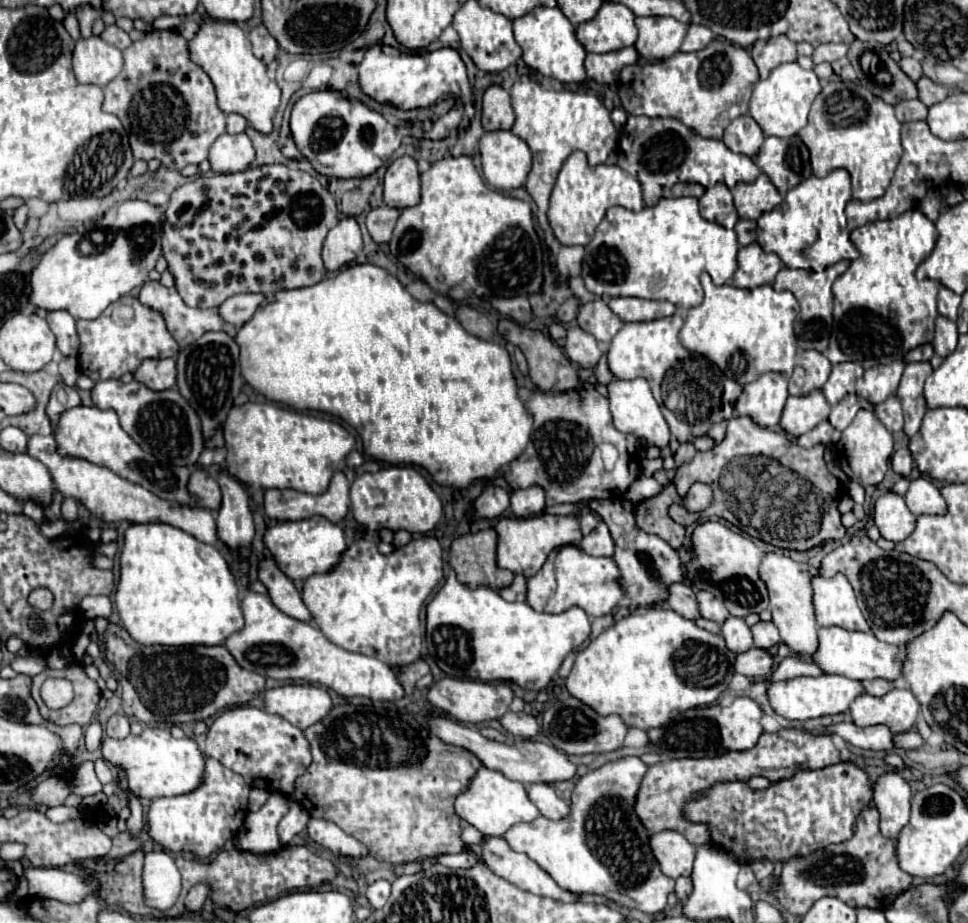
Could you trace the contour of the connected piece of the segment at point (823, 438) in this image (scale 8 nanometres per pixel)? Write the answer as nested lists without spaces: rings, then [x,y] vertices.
[[[825,420],[825,422],[817,424],[813,430],[809,430],[807,434],[799,436],[797,442],[799,442],[799,446],[803,446],[803,448],[811,448],[811,446],[815,446],[815,444],[827,444],[829,438],[831,438],[831,434],[833,434],[833,426]]]

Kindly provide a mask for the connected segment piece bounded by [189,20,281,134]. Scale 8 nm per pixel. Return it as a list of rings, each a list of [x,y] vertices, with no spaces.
[[[205,22],[189,42],[191,60],[199,64],[217,90],[217,104],[225,114],[241,114],[261,134],[273,130],[273,116],[281,102],[281,88],[267,76],[267,66],[251,52],[249,38],[235,22]]]

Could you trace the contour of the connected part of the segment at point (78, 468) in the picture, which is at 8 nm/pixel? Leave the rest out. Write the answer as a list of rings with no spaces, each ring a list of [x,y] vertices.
[[[33,434],[29,436],[27,442],[27,454],[37,458],[39,462],[43,462],[51,476],[53,476],[53,484],[55,488],[63,494],[63,496],[71,496],[77,498],[79,502],[83,502],[95,516],[99,516],[105,522],[117,522],[117,520],[127,520],[127,522],[139,522],[139,524],[149,524],[149,522],[161,522],[161,524],[169,524],[175,528],[181,528],[183,532],[195,536],[201,542],[219,544],[217,538],[217,528],[215,528],[215,518],[209,510],[191,506],[191,508],[181,508],[179,504],[161,500],[157,496],[153,496],[149,490],[141,488],[139,484],[133,484],[129,480],[119,478],[117,474],[109,472],[109,468],[101,468],[97,464],[91,464],[83,458],[73,458],[73,456],[61,456],[57,452],[57,440],[53,434]]]

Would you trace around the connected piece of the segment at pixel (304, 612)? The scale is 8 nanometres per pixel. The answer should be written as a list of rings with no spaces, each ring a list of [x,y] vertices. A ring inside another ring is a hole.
[[[269,556],[269,558],[263,558],[259,562],[259,568],[257,568],[257,574],[259,574],[259,580],[267,586],[269,590],[269,598],[273,600],[273,604],[277,608],[281,608],[287,616],[293,616],[297,620],[303,620],[303,622],[309,622],[311,616],[309,616],[309,610],[305,608],[297,588],[293,586],[293,582],[277,568],[275,560]]]

